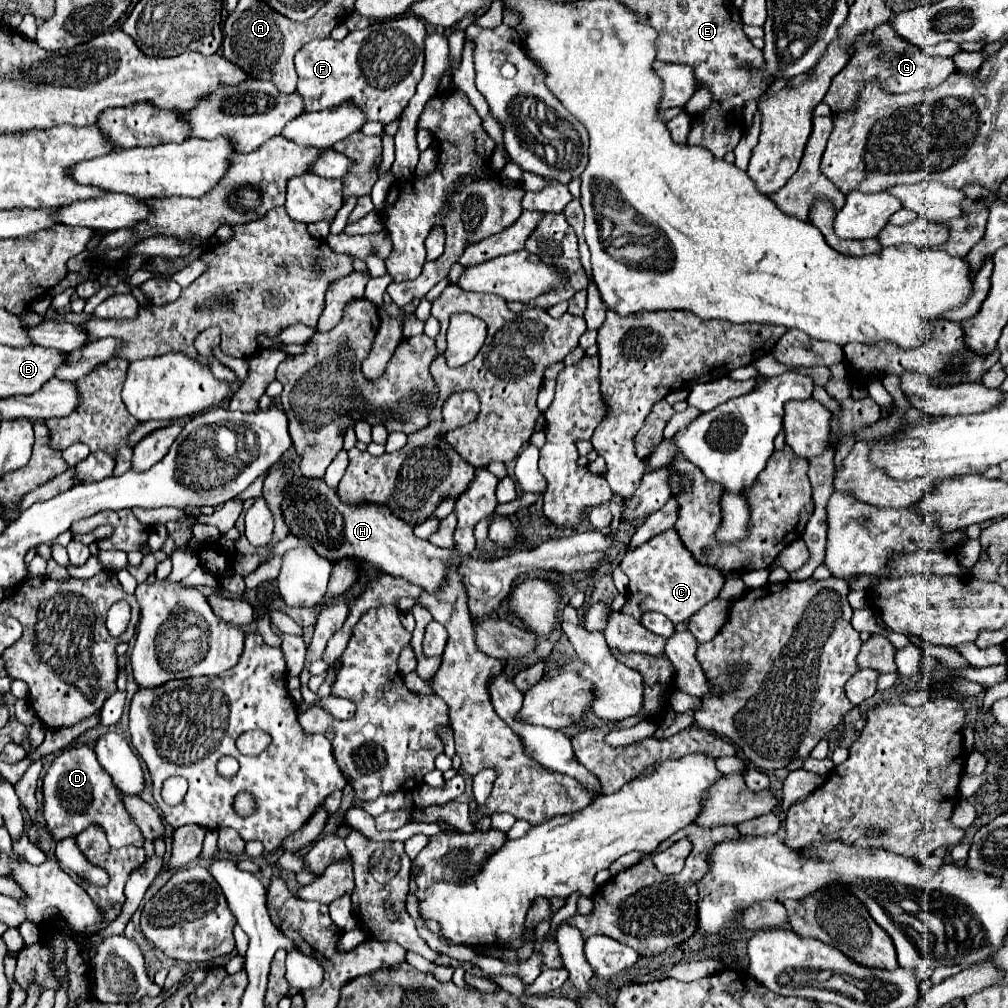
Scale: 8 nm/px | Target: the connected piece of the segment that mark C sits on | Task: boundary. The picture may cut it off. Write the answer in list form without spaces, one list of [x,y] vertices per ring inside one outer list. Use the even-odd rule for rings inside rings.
[[[674,528],[654,536],[646,544],[638,546],[632,554],[626,554],[620,562],[622,572],[630,578],[628,584],[628,602],[622,606],[622,614],[628,614],[636,618],[638,622],[642,620],[642,614],[646,612],[660,612],[676,622],[690,618],[696,610],[700,610],[704,604],[714,600],[724,584],[724,576],[718,570],[712,570],[708,566],[700,566],[688,550],[684,550],[684,544],[680,542],[680,536],[676,534]],[[668,554],[676,554],[676,568],[668,566],[670,562],[666,560]],[[684,560],[684,562],[680,562]]]

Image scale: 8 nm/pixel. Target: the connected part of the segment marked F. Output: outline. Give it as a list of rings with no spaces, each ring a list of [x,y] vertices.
[[[402,16],[386,22],[374,22],[364,30],[350,32],[344,40],[316,40],[308,42],[304,46],[294,62],[296,62],[296,72],[298,72],[298,92],[302,94],[308,110],[326,110],[332,106],[340,106],[346,100],[356,102],[366,114],[368,120],[380,120],[384,124],[392,122],[402,114],[406,104],[410,102],[412,94],[416,92],[416,86],[422,78],[424,70],[424,38],[426,38],[426,24],[424,20],[416,16]]]

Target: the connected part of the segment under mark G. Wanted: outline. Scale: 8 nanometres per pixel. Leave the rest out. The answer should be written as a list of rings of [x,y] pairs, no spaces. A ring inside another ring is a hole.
[[[890,20],[876,26],[874,30],[858,34],[852,46],[854,46],[854,52],[850,54],[848,64],[832,78],[830,88],[826,96],[822,98],[822,102],[832,108],[832,114],[854,110],[860,100],[862,88],[870,84],[872,80],[876,80],[880,88],[888,94],[904,94],[912,90],[936,88],[940,82],[944,82],[944,78],[948,78],[956,70],[952,58],[926,56],[916,44],[910,44],[908,40],[900,38],[894,32]]]

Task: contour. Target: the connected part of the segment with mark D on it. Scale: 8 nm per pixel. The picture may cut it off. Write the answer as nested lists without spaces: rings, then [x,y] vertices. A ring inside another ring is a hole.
[[[74,746],[64,750],[48,768],[48,776],[44,778],[44,822],[52,832],[54,840],[62,840],[68,836],[80,834],[80,830],[88,828],[90,824],[104,826],[108,834],[108,842],[112,846],[142,846],[144,836],[140,828],[130,820],[128,812],[124,810],[110,774],[100,766],[96,754],[90,746]]]

